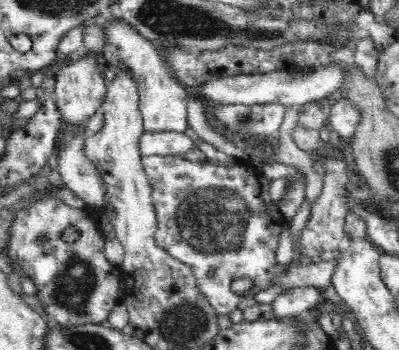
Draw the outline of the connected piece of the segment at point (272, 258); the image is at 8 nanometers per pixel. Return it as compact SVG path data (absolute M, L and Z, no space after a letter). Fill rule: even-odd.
M142 156L144 171L149 177L153 204L157 215L155 242L158 244L159 248L162 248L172 257L191 267L191 271L193 271L193 274L196 277L198 289L200 289L202 296L206 298L206 302L208 302L208 304L214 308L217 314L227 316L229 316L232 311L238 309L239 303L244 301L244 299L255 298L255 296L260 293L260 291L264 291L269 287L272 287L272 285L275 285L277 280L281 277L281 275L284 274L286 270L285 265L278 264L276 261L276 249L278 247L278 239L280 237L280 228L286 225L286 221L282 215L282 212L280 212L278 207L275 206L275 203L271 198L269 192L269 185L271 181L266 178L262 172L260 172L259 163L255 160L250 160L248 163L245 163L234 160L232 156L228 156L228 158L233 160L232 164L229 166L222 166L212 162L211 160L190 161L182 156ZM245 278L252 280L255 287L243 295L236 295L236 293L234 293L234 291L231 289L232 283L234 283L234 281L238 281L239 279Z

